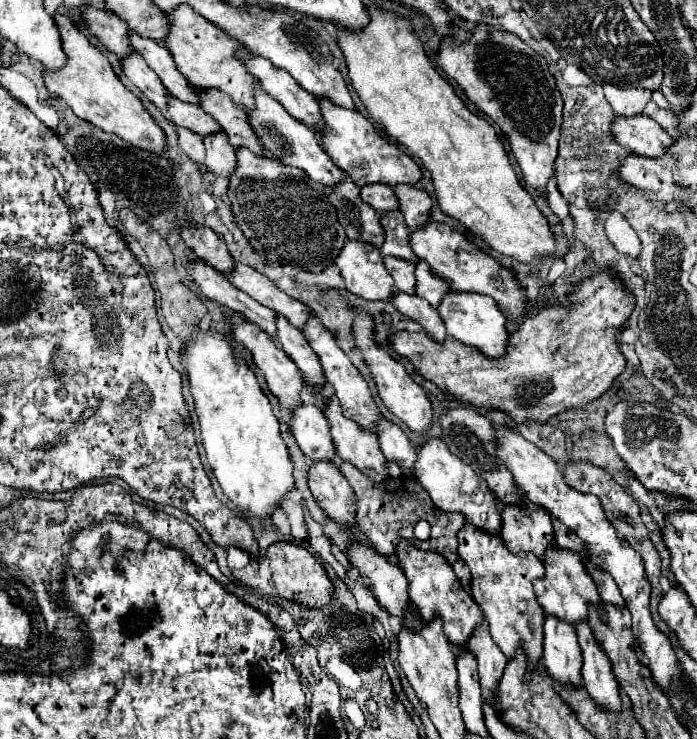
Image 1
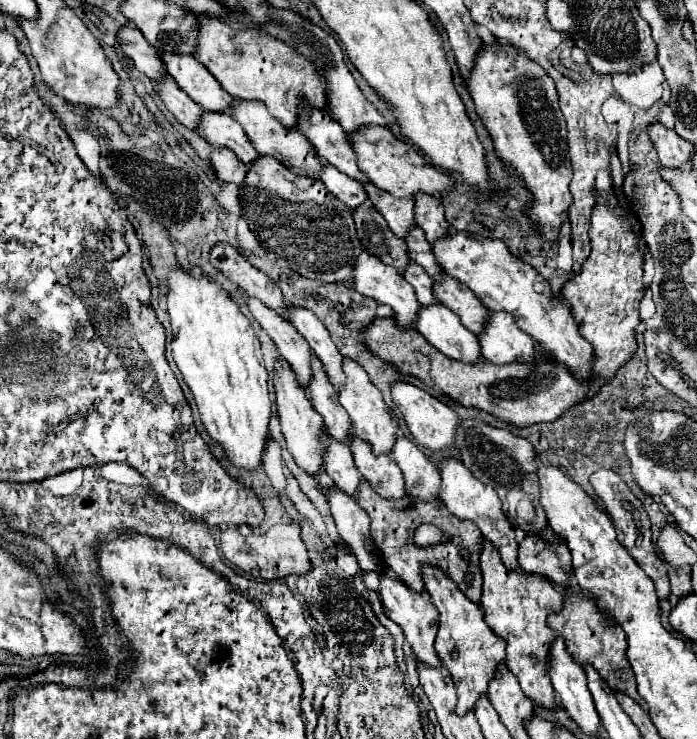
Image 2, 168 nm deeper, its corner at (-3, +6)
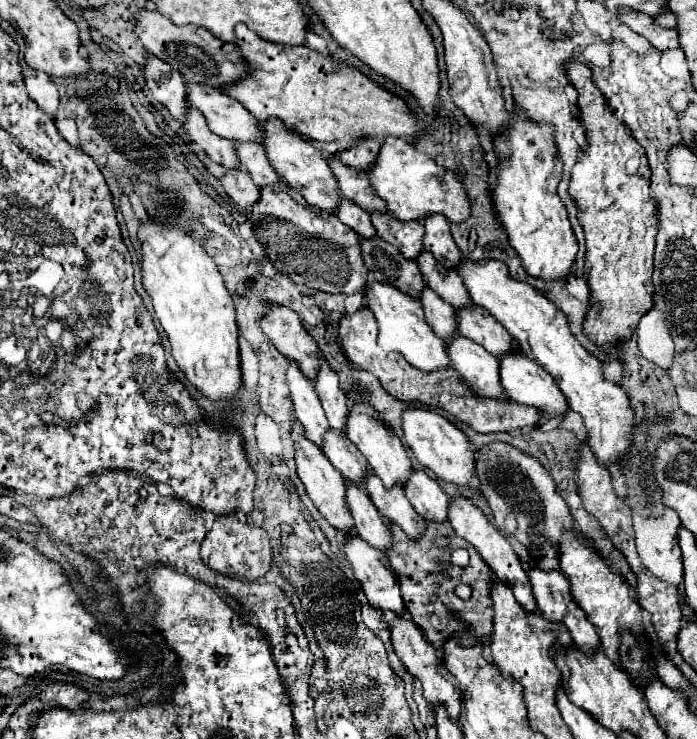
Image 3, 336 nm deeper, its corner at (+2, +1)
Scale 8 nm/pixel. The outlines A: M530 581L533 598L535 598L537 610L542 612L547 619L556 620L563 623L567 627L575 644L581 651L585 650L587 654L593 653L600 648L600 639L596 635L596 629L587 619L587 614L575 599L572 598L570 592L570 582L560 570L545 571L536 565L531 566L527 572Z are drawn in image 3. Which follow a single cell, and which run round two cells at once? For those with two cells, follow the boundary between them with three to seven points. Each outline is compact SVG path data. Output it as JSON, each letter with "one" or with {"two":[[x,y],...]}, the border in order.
{"A":"one"}

